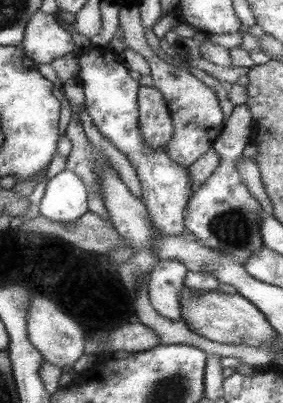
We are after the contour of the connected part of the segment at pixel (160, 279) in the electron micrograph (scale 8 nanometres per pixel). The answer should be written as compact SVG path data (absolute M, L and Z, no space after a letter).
M166 259L152 265L147 277L148 301L155 313L167 319L179 319L180 287L187 272L187 268L176 259Z

